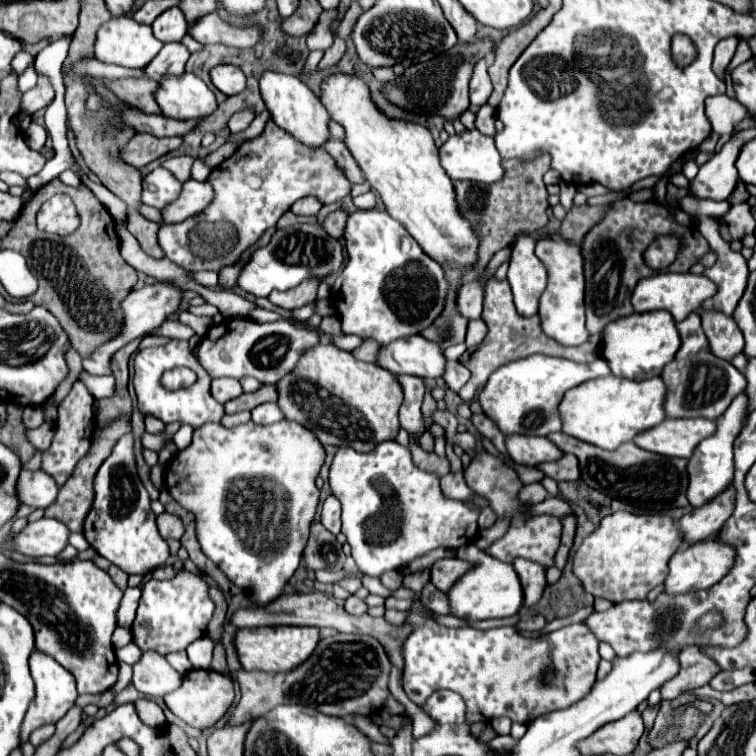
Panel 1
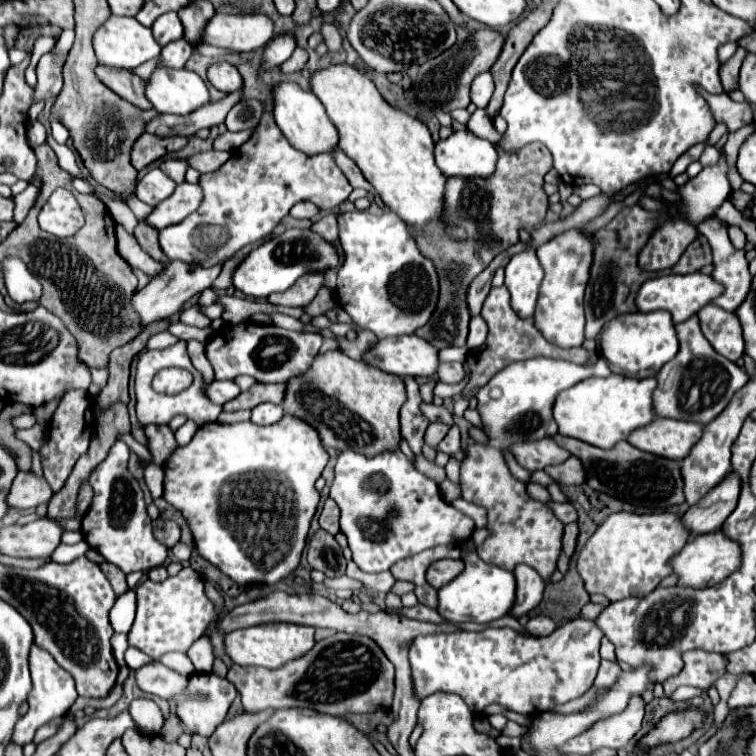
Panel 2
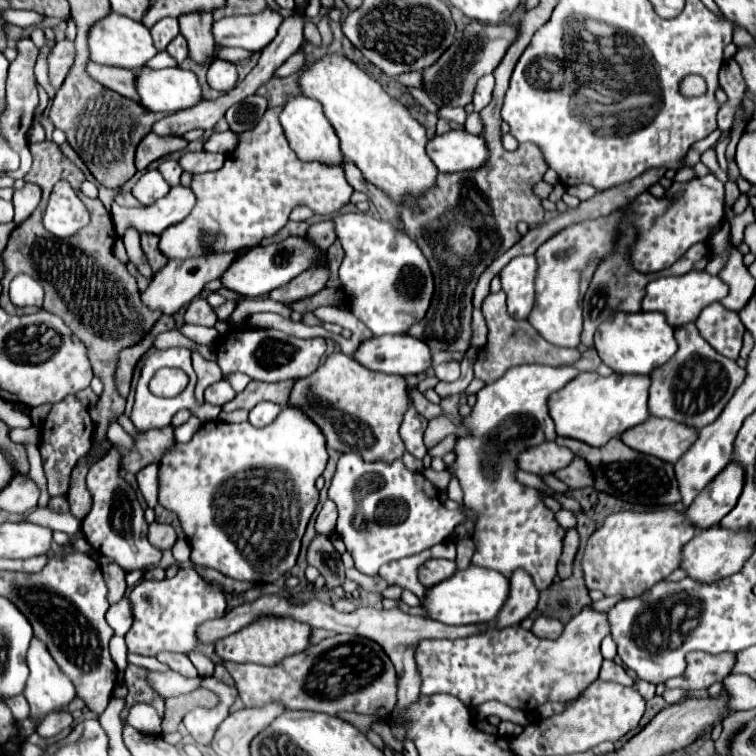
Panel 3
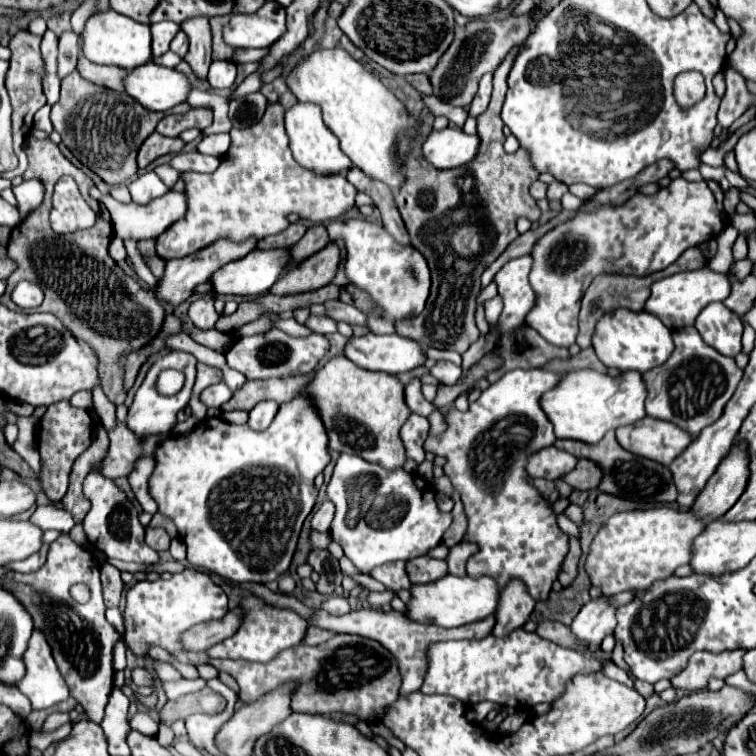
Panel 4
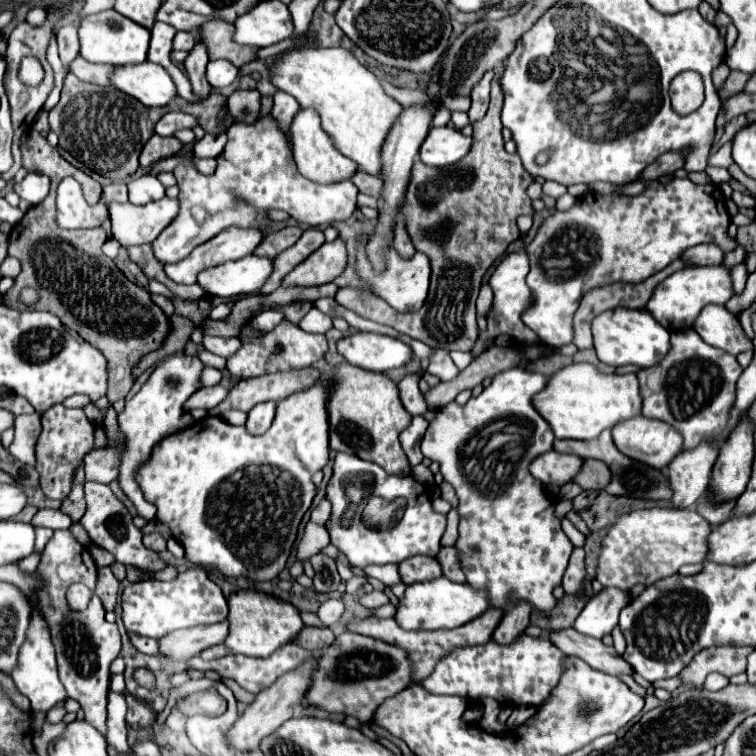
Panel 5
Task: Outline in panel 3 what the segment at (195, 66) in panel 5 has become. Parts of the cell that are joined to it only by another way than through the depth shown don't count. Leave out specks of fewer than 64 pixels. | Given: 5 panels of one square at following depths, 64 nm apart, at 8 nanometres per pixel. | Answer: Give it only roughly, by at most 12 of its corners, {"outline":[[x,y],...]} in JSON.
{"outline":[[212,14],[178,18],[190,60],[214,60]]}

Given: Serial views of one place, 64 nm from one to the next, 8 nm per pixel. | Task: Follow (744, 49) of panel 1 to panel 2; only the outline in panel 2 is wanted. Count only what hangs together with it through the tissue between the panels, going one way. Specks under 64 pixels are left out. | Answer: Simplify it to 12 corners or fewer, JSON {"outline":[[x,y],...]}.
{"outline":[[746,50],[720,66],[720,80],[726,94],[738,90],[738,72]]}

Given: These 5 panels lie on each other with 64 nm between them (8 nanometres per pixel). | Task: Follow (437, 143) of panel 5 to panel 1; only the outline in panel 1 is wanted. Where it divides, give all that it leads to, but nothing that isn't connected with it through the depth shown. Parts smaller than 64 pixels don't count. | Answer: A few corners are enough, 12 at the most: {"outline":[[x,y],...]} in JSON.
{"outline":[[464,130],[440,146],[452,180],[492,184],[504,174],[494,140]]}

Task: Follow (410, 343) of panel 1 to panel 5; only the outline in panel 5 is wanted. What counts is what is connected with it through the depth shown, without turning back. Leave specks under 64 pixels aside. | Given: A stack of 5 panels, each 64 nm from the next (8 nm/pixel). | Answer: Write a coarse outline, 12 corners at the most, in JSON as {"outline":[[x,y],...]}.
{"outline":[[354,332],[336,350],[348,364],[372,372],[412,358],[398,338]]}

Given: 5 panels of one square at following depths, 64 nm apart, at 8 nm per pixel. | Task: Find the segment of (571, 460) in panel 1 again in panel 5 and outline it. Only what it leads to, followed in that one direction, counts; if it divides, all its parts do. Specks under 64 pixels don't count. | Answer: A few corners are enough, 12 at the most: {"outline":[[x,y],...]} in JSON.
{"outline":[[584,460],[574,478],[584,490],[604,490],[612,480],[600,460]]}

